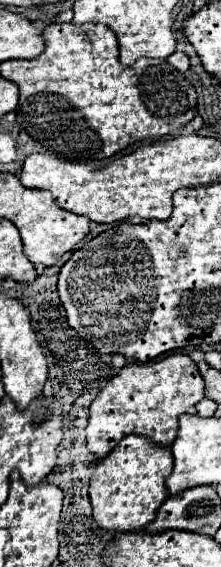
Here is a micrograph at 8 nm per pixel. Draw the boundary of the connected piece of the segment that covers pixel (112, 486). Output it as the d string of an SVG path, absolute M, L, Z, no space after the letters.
M128 435L122 439L120 445L114 447L112 453L108 453L94 469L94 475L90 479L90 503L94 509L94 519L100 527L108 531L138 531L146 527L154 517L158 507L166 501L168 489L164 487L164 479L172 473L172 451L170 447L160 447L152 443L152 439Z

